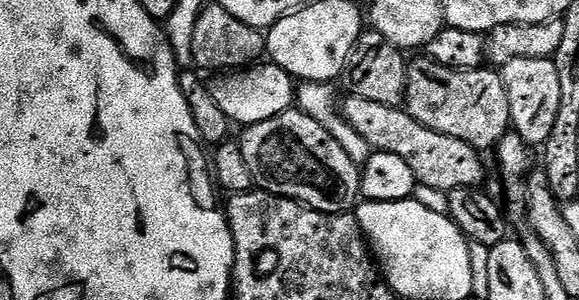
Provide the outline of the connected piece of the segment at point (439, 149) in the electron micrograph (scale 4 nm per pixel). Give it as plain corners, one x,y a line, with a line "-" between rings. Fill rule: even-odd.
351,95
345,96
344,109
342,101
342,116
348,122
350,128
358,131
366,143
370,143
373,151
398,155
398,159
406,162
406,167
414,171
414,179
417,185
434,187
438,191
447,193
452,189
475,189
481,184
484,177
484,161
481,150
470,147
470,143
462,143
462,139
454,139
454,135
442,135
414,119
408,113
407,108
387,105
386,103
373,103
370,99
362,99

